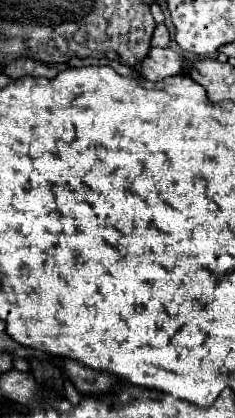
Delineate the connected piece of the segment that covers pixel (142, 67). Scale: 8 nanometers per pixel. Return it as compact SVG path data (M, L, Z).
M151 47L147 57L133 69L149 81L161 81L165 77L179 75L183 71L183 67L185 67L183 57L179 53L175 53L173 49Z

